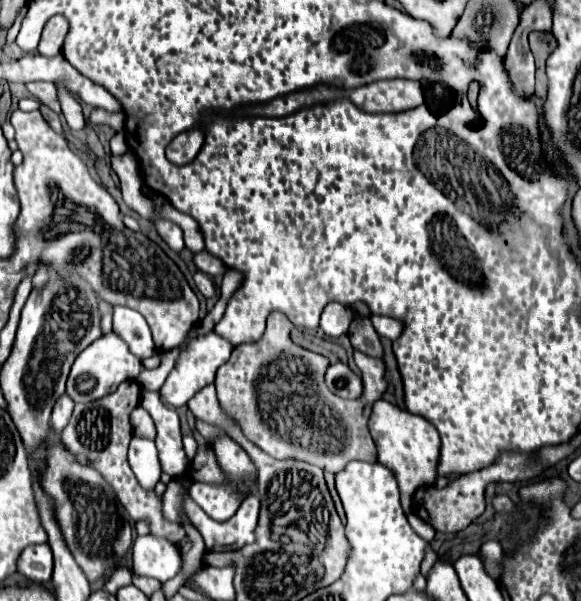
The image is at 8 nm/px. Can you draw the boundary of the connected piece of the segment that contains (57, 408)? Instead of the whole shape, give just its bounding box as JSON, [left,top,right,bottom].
[50,393,74,433]

